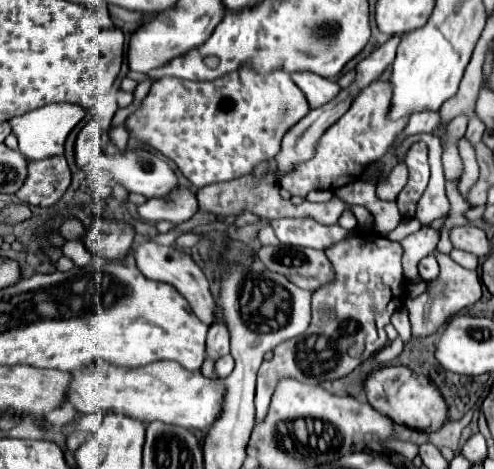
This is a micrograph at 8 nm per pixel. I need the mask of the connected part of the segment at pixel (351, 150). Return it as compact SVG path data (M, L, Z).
M373 81L367 89L359 93L359 97L355 97L351 109L323 133L323 137L317 141L315 155L309 161L297 163L291 171L279 177L279 187L287 189L291 195L307 197L309 191L315 189L335 191L359 179L365 173L365 169L391 147L395 137L407 125L407 121L387 121L389 99L391 85L387 85L387 81Z

